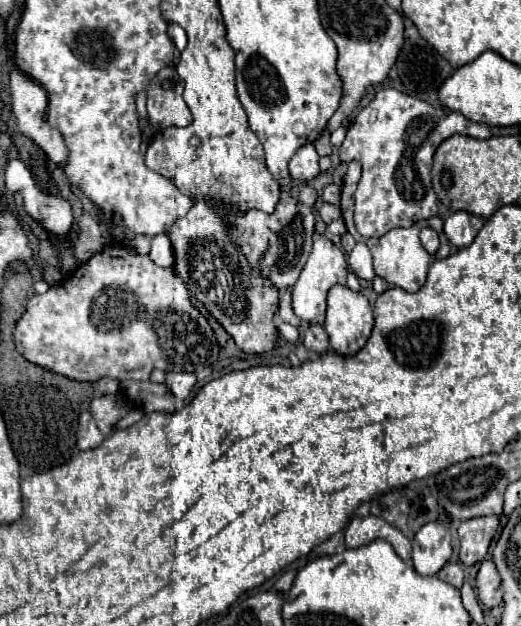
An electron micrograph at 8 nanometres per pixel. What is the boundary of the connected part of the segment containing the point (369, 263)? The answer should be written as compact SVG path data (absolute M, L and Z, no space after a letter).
M357 242L355 248L349 252L349 264L353 268L353 272L363 278L363 280L373 280L375 272L373 272L373 260L371 260L371 252L367 248L367 244Z

